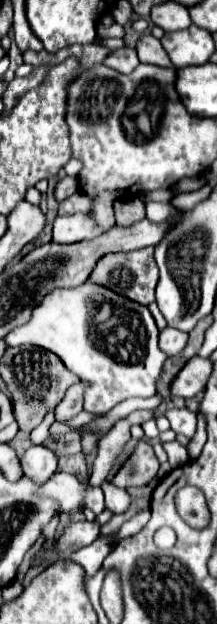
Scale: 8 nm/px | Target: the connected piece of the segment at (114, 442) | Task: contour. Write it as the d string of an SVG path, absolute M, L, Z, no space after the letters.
M140 410L140 412L132 412L128 418L118 420L112 426L112 430L98 443L98 452L92 464L92 476L88 480L92 486L100 486L106 480L112 466L118 462L118 454L122 454L124 446L132 440L130 426L142 424L152 418L154 418L152 410Z

